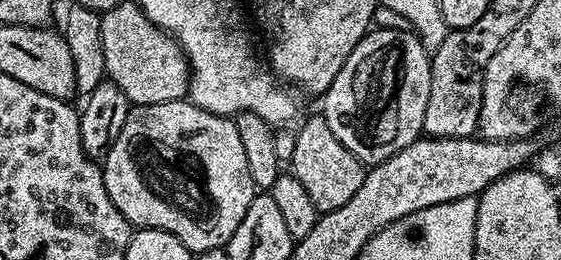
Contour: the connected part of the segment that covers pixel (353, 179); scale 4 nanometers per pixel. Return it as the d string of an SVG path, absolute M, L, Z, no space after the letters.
M324 115L309 116L305 121L300 121L301 129L297 132L297 137L293 140L293 153L287 156L287 164L291 167L291 175L299 178L303 182L303 190L307 190L307 198L315 202L318 213L334 212L339 210L351 198L355 198L355 190L363 186L365 181L366 165L362 164L339 138L335 138L335 133L331 131L331 126L327 126Z

